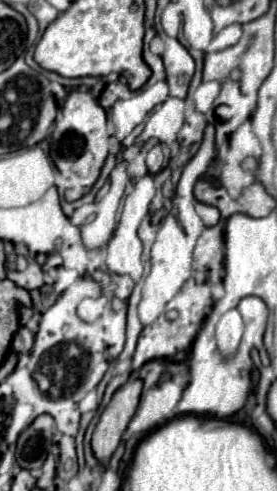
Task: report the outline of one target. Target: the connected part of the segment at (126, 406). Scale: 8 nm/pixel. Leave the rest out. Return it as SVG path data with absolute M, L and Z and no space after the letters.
M139 378L129 380L125 386L119 388L119 392L115 392L111 404L101 414L99 424L95 426L95 432L91 438L91 448L99 464L107 464L113 452L117 450L121 436L139 404L141 388L143 388L143 382Z

